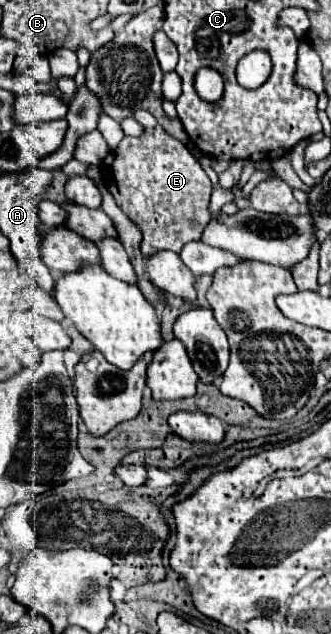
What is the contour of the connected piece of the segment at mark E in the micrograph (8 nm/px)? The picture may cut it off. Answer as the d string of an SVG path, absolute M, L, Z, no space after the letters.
M138 110L138 114L134 114L134 118L146 128L146 134L140 138L124 136L118 150L110 152L110 156L104 162L106 178L108 178L106 186L112 190L120 210L140 228L142 256L150 256L158 250L180 252L184 244L188 244L192 240L200 240L202 226L206 224L206 220L210 220L208 204L210 204L212 182L206 176L206 172L202 170L200 162L190 154L190 150L182 142L178 142L176 138L166 134L166 130L158 124L158 120L150 112Z

